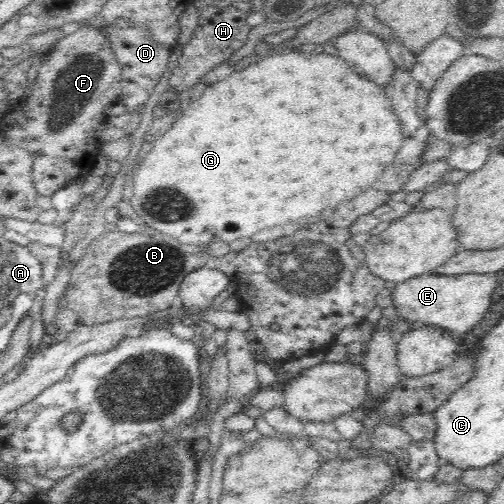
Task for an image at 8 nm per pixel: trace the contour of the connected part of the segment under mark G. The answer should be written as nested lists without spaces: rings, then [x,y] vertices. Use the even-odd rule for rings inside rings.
[[[296,50],[260,58],[259,61],[244,69],[234,70],[228,78],[206,87],[200,98],[190,101],[184,107],[186,114],[180,114],[162,138],[157,137],[147,143],[137,169],[132,172],[134,186],[128,199],[136,210],[136,214],[140,216],[142,227],[152,228],[161,234],[172,236],[183,244],[208,246],[217,241],[232,242],[238,238],[250,238],[264,228],[285,226],[286,222],[296,223],[302,218],[312,218],[326,208],[337,208],[375,184],[383,176],[387,166],[392,164],[392,160],[396,158],[402,146],[404,140],[402,128],[400,128],[398,116],[392,110],[392,100],[388,98],[388,94],[382,90],[382,87],[374,84],[364,75],[360,76],[360,73],[350,70],[348,66],[349,64],[337,54],[312,54]],[[322,76],[326,76],[326,80],[322,80],[320,84],[304,84],[304,82],[312,82],[312,78],[322,78]]]

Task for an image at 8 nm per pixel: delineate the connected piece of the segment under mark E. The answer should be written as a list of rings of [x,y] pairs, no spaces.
[[[428,273],[396,284],[391,294],[392,305],[394,305],[397,315],[405,321],[410,323],[412,321],[414,327],[440,328],[461,338],[482,321],[493,302],[493,292],[496,286],[498,286],[498,280],[494,277],[494,274],[464,273],[446,276]]]

